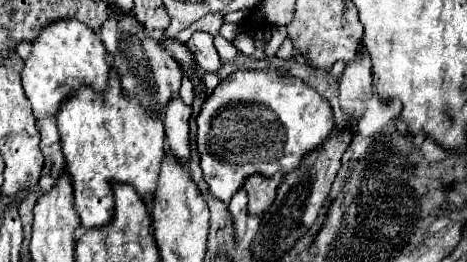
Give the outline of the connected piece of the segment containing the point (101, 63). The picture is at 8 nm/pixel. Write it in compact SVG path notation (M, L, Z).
M59 19L45 25L35 41L31 41L31 55L21 69L23 89L37 119L45 115L57 115L59 105L67 99L67 95L83 85L91 85L97 93L101 93L107 87L107 77L107 51L99 35L75 19Z

